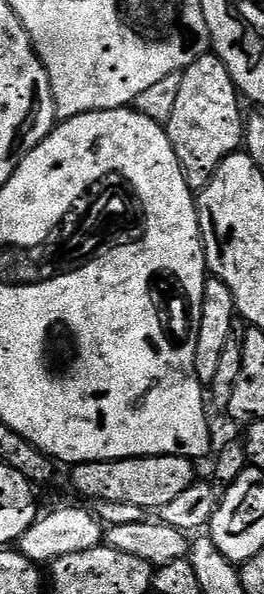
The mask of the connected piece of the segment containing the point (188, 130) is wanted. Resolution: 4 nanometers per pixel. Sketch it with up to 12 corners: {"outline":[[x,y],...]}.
{"outline":[[216,54],[183,73],[169,141],[190,188],[242,147],[242,97]]}

